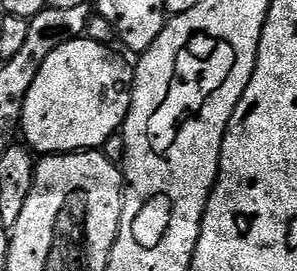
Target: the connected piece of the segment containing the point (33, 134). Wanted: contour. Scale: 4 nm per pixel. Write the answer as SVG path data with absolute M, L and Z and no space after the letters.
M82 37L59 45L59 49L55 49L55 53L51 53L51 57L47 57L47 61L43 61L43 65L27 93L27 101L23 105L19 128L20 134L25 134L24 142L34 152L46 156L101 149L112 135L116 135L122 130L133 100L135 71L130 64L128 67L112 51L113 49L112 46Z

